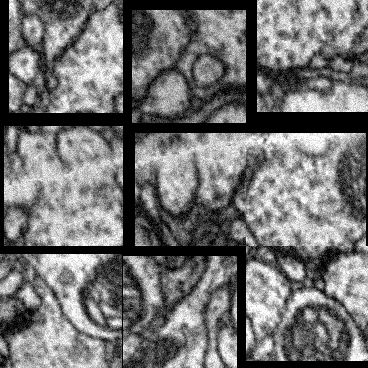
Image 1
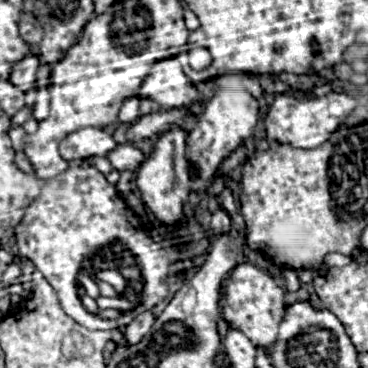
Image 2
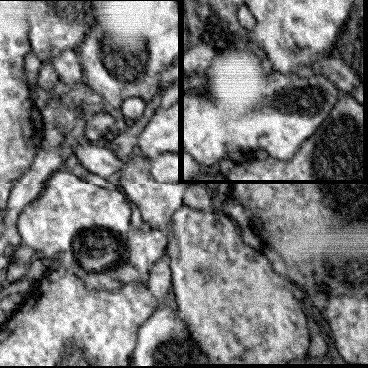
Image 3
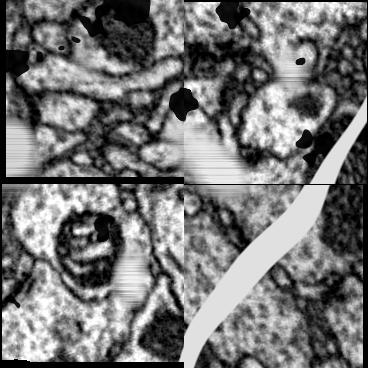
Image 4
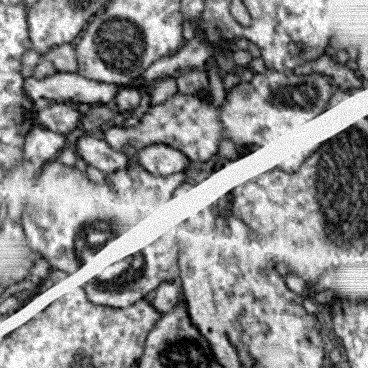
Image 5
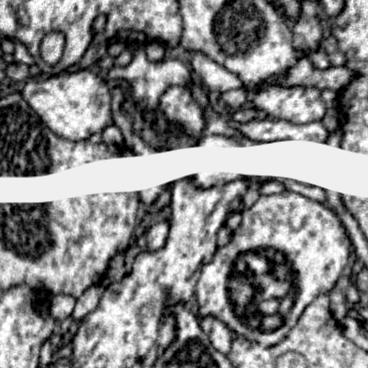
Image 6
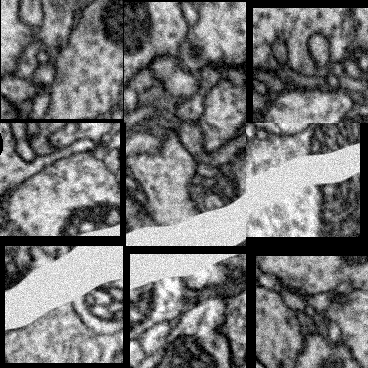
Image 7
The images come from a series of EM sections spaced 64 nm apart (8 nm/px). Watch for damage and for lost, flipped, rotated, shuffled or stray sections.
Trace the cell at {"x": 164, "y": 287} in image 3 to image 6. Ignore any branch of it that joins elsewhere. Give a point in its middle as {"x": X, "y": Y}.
{"x": 220, "y": 339}

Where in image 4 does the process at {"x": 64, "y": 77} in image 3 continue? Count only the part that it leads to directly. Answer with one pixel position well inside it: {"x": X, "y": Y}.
{"x": 51, "y": 35}

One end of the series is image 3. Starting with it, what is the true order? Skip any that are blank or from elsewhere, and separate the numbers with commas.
3, 5, 4, 6, 7, 2, 1

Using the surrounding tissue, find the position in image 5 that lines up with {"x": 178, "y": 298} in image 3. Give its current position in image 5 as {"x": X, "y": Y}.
{"x": 187, "y": 305}

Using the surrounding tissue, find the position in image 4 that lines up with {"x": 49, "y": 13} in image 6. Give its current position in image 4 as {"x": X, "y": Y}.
{"x": 309, "y": 15}

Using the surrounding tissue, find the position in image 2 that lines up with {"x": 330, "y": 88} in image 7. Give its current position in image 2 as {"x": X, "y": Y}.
{"x": 326, "y": 89}

